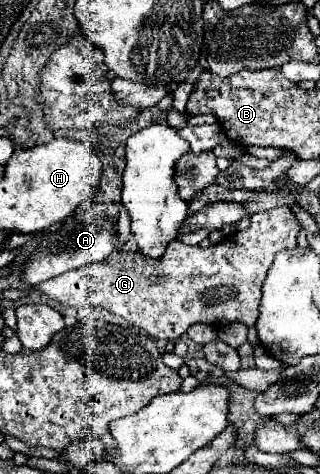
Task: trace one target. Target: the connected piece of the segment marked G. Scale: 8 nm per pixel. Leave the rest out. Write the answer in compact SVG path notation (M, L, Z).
M287 206L273 208L269 212L257 212L251 216L251 226L247 230L239 230L233 236L227 236L225 240L211 244L209 248L199 246L187 246L179 240L173 240L167 248L167 254L161 260L149 260L141 256L137 250L115 250L107 262L81 266L79 270L71 270L67 274L61 274L59 278L51 278L47 282L41 282L37 290L47 294L49 298L57 300L63 306L101 306L111 310L113 314L123 316L133 326L141 328L153 338L159 340L175 340L177 336L185 334L185 330L197 322L201 324L215 324L215 326L227 326L233 322L241 322L247 328L251 328L257 320L257 306L261 298L261 286L267 270L271 268L271 262L279 250L295 248L297 246L297 234L299 234L299 222L291 214Z

